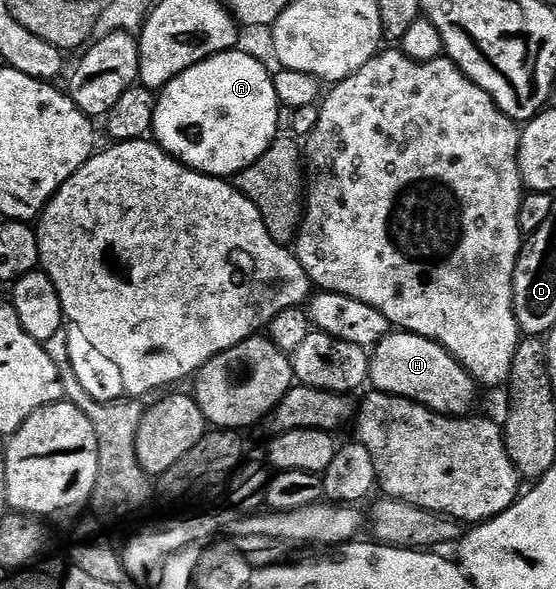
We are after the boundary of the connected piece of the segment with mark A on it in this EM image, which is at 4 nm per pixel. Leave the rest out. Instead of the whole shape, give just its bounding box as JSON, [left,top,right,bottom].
[152,48,283,179]

